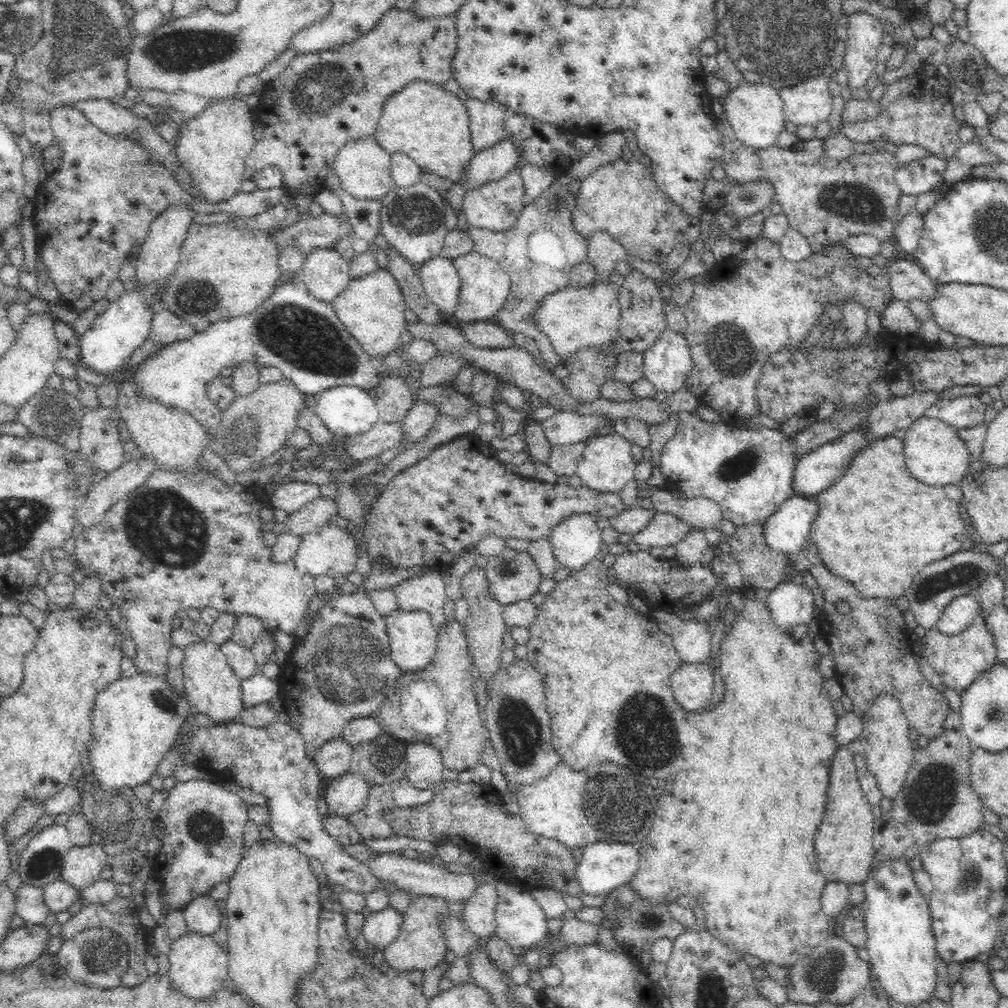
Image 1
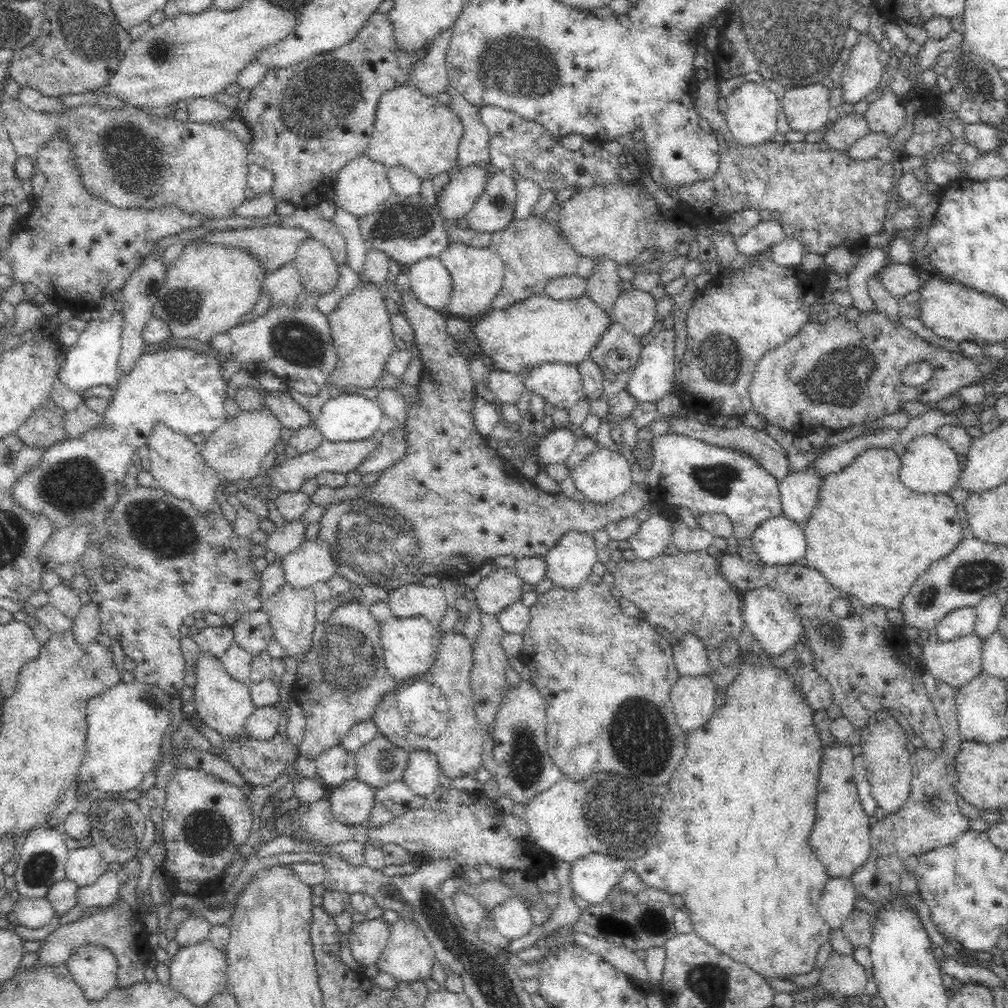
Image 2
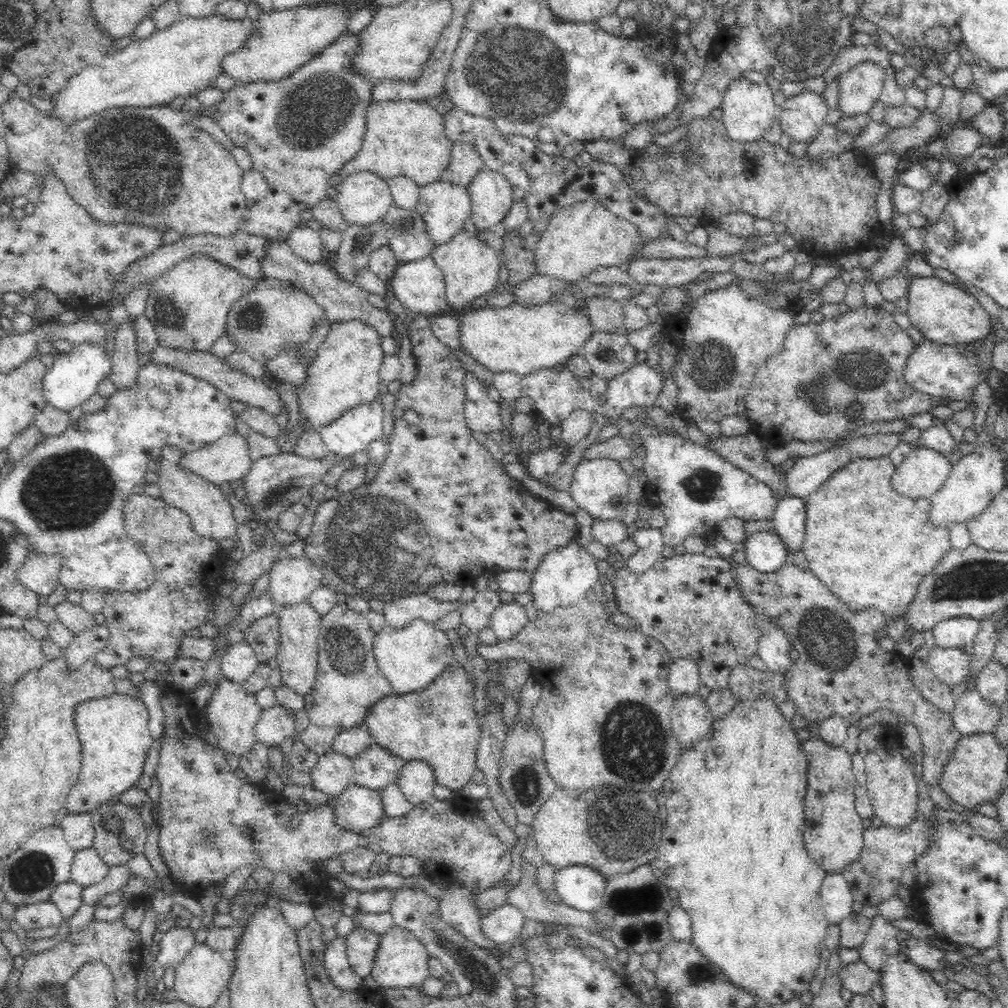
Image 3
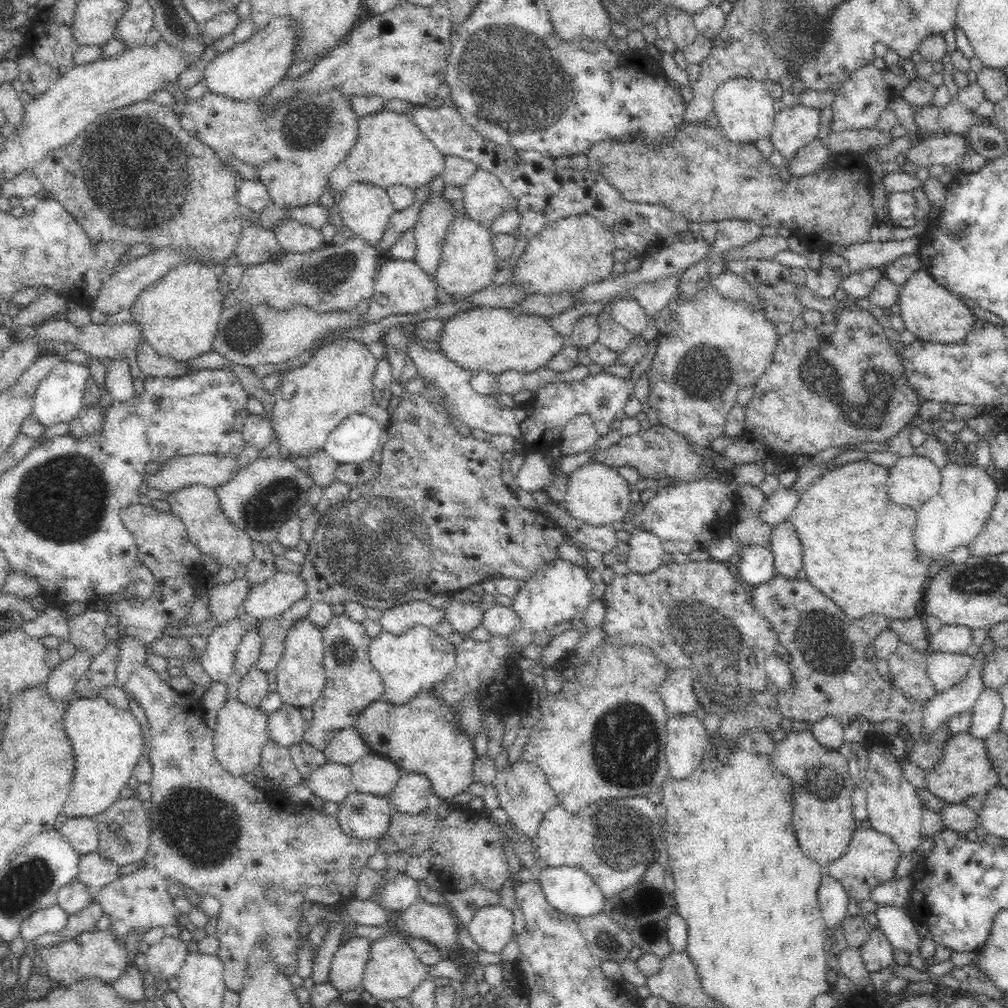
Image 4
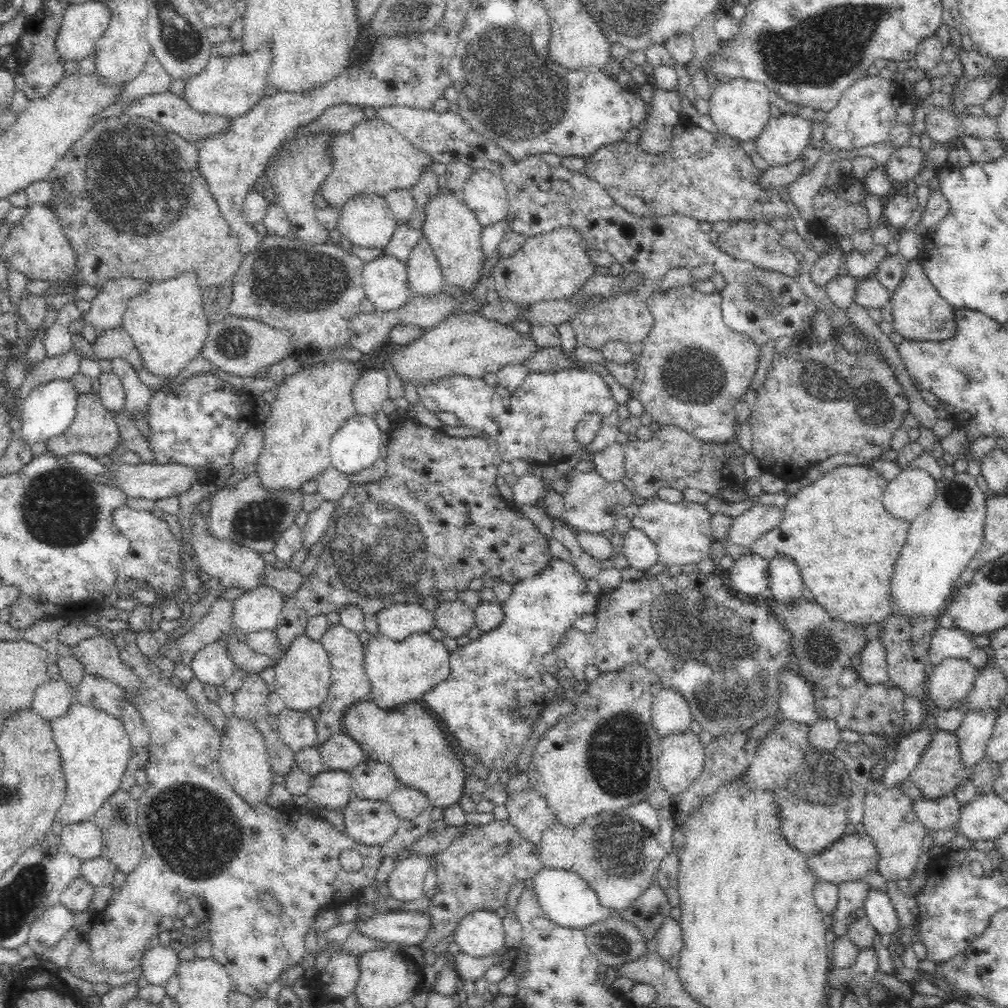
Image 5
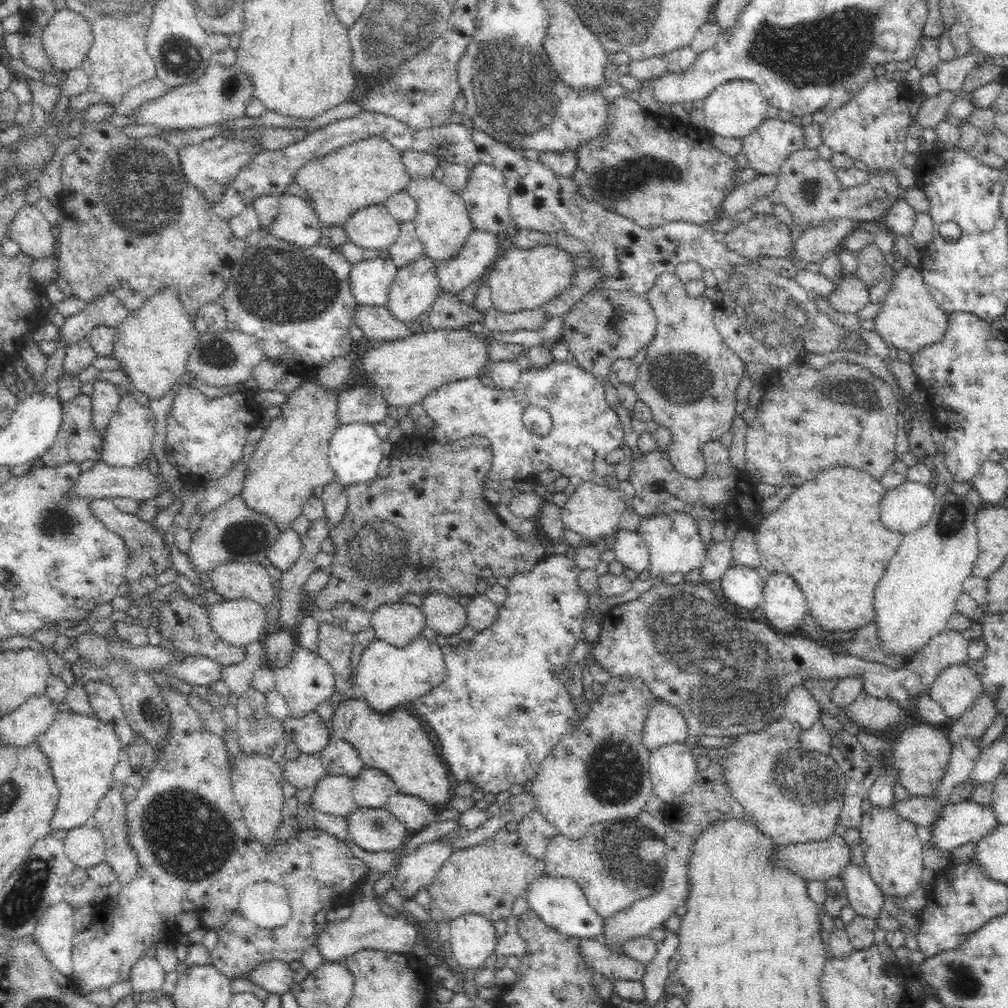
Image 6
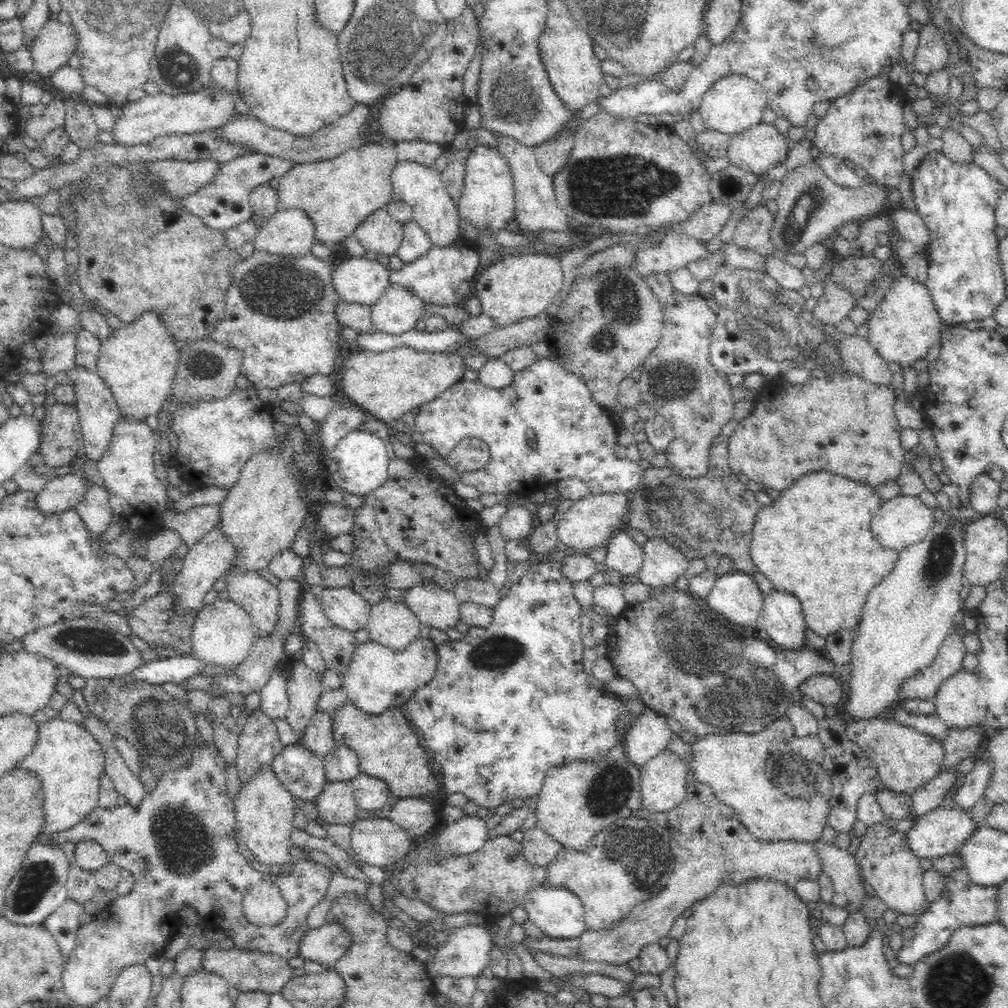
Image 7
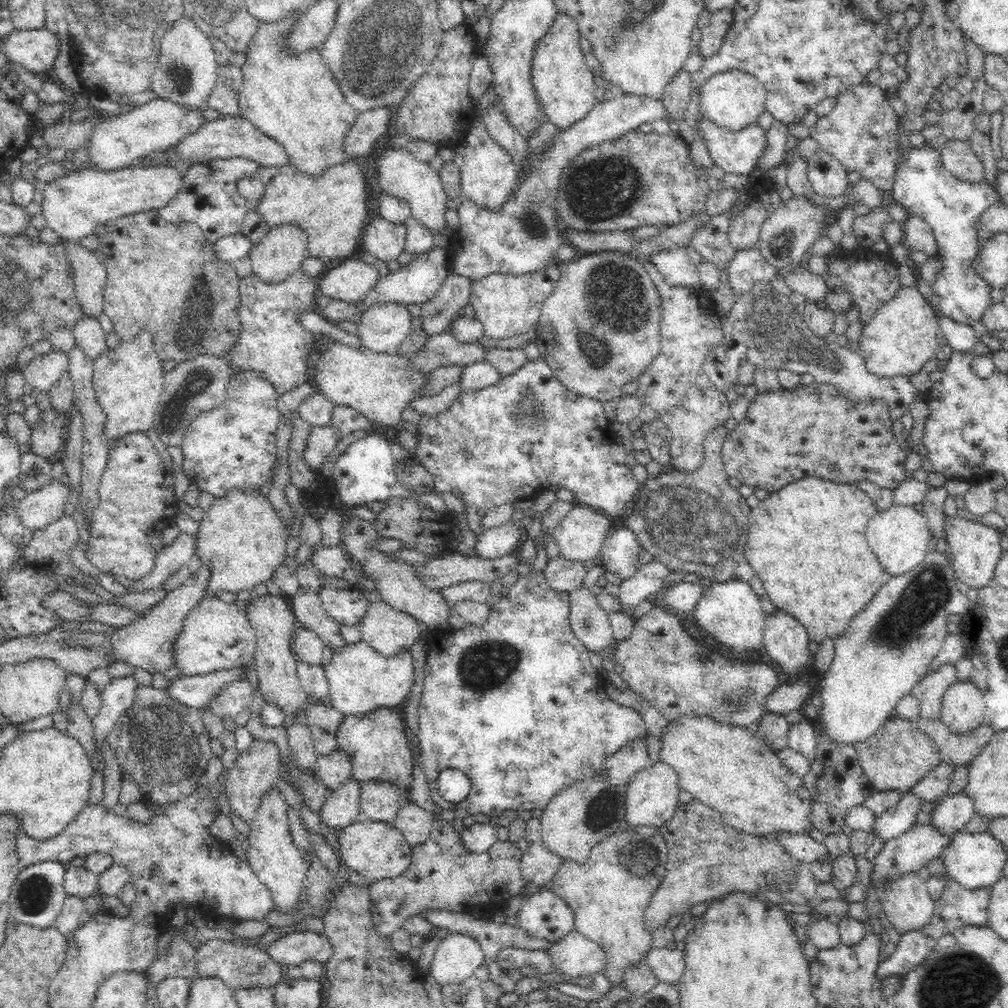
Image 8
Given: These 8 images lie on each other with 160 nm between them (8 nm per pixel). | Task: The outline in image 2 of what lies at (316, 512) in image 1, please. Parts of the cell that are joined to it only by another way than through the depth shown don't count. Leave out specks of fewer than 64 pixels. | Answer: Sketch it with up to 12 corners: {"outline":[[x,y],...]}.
{"outline":[[304,517],[287,522],[270,534],[266,550],[285,557],[306,540]]}

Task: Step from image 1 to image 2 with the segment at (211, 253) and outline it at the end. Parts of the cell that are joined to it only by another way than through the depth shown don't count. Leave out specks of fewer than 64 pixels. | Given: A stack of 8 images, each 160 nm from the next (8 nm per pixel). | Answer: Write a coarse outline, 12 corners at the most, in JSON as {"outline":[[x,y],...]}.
{"outline":[[198,237],[165,270],[153,316],[209,342],[254,308],[266,272]]}

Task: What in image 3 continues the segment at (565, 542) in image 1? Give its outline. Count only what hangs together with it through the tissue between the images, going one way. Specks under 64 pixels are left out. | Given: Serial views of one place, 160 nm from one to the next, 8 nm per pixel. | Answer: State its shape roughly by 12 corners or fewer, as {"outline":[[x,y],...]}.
{"outline":[[576,541],[549,552],[527,592],[539,612],[580,602],[602,565]]}

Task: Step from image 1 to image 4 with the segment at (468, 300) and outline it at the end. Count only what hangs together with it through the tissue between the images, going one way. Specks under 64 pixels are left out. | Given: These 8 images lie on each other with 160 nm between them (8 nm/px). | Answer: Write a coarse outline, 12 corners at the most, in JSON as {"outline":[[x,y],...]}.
{"outline":[[454,213],[434,278],[467,297],[494,284],[489,229]]}

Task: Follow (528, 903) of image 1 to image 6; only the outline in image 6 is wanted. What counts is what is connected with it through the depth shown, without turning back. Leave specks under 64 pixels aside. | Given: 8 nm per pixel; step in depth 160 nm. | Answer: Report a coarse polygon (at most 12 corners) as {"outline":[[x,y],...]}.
{"outline":[[478,914],[451,922],[456,971],[480,969],[501,941]]}

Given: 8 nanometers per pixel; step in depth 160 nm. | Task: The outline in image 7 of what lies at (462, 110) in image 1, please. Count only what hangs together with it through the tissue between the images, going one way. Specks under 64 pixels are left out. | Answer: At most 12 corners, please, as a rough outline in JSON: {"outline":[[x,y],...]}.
{"outline":[[395,142],[294,165],[277,210],[337,248],[394,200]]}

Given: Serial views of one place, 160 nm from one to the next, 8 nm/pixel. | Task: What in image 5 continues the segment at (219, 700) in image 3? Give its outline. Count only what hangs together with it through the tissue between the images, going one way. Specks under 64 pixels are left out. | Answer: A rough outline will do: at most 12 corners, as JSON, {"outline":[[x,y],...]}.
{"outline":[[230,716],[220,771],[252,808],[266,802],[273,772],[263,736]]}

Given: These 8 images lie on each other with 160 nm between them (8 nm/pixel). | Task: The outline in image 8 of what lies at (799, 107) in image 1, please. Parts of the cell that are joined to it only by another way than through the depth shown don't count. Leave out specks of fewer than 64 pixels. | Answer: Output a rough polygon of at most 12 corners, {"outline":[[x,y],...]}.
{"outline":[[705,119],[705,140],[713,164],[748,175],[766,146],[766,129],[749,124],[733,133]]}

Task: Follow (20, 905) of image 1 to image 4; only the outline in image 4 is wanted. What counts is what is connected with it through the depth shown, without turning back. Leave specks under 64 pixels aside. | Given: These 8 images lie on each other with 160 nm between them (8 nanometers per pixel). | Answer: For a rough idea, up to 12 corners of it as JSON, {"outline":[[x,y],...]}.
{"outline":[[58,905],[38,910],[21,925],[25,943],[66,927]]}

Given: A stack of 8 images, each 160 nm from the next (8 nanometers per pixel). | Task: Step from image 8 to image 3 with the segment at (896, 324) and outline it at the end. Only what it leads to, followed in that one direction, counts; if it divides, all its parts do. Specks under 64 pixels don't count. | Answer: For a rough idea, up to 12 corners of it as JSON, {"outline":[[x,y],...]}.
{"outline":[[934,274],[914,277],[906,313],[925,339],[967,345],[993,321]]}

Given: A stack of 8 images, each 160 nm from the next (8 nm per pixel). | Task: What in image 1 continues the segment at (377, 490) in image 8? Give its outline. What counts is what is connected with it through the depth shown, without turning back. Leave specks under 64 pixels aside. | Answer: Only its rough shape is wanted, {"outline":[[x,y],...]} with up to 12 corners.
{"outline":[[336,386],[310,409],[341,438],[379,422],[370,391]]}

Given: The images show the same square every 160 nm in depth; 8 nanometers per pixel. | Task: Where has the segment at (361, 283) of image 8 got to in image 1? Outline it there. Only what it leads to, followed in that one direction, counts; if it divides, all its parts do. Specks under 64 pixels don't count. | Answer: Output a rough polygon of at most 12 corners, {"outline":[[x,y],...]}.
{"outline":[[440,255],[417,267],[426,296],[452,320],[461,287]]}

